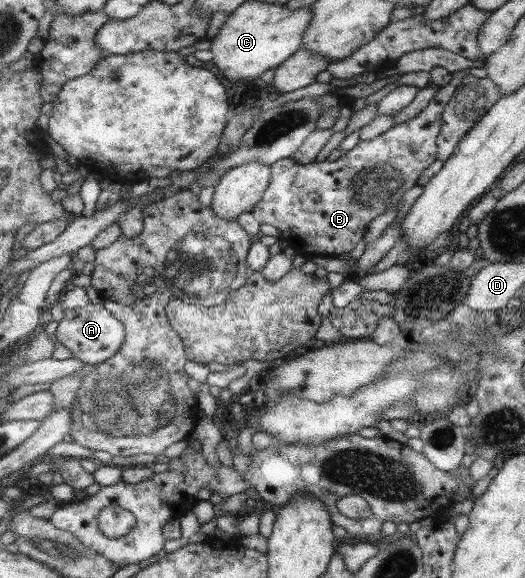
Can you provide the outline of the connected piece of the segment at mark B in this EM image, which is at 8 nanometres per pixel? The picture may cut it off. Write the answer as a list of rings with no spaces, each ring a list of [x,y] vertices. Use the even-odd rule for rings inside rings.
[[[469,69],[456,72],[451,82],[438,90],[431,103],[416,118],[391,127],[374,140],[360,141],[335,161],[329,162],[326,159],[323,162],[315,160],[310,164],[298,164],[287,158],[275,162],[271,165],[272,182],[256,209],[251,212],[255,221],[259,222],[259,225],[268,224],[275,227],[281,234],[281,239],[299,255],[337,257],[339,254],[351,252],[356,244],[363,240],[367,225],[381,214],[391,211],[391,208],[399,208],[399,202],[405,192],[409,192],[417,184],[423,170],[437,160],[435,154],[438,144],[435,144],[435,138],[438,138],[444,126],[444,110],[452,101],[453,93],[457,91],[461,80],[469,74]]]

